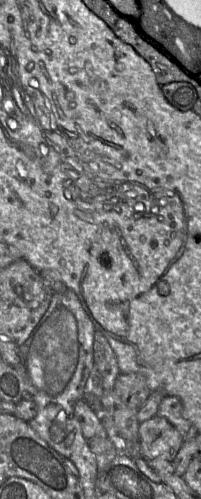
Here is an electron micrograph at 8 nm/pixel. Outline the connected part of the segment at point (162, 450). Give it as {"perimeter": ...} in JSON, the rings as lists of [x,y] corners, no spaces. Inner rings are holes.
{"perimeter":[[[159,415],[140,423],[139,436],[141,455],[146,460],[162,458],[172,462],[184,442],[184,435]]]}

